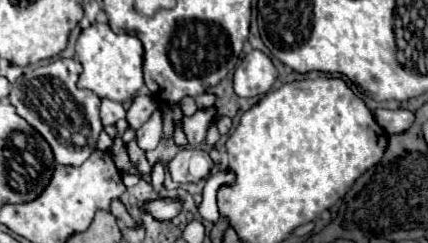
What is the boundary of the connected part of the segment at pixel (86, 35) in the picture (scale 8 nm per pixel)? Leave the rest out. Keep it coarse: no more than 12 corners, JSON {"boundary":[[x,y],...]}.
{"boundary":[[91,23],[79,87],[125,103],[143,87],[135,35]]}

